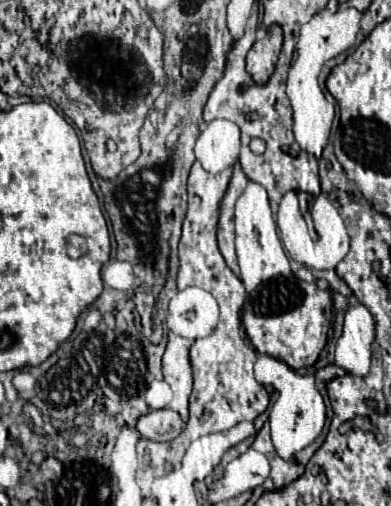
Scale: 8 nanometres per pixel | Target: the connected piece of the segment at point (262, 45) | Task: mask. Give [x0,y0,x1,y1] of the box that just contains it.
[246,24,282,84]

